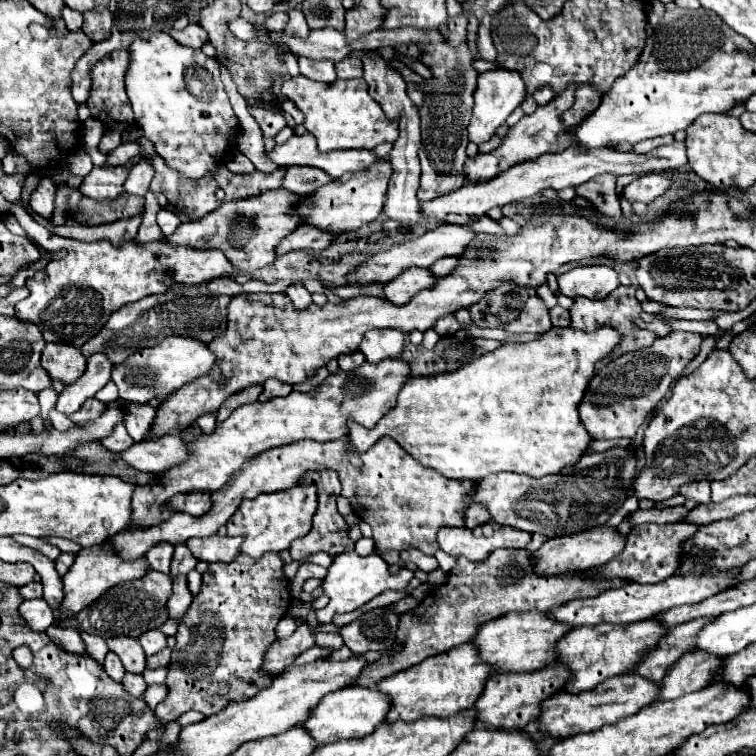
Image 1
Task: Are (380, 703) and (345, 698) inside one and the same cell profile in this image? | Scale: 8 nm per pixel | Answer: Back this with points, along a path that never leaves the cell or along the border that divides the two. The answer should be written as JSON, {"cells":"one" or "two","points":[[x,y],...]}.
{"cells":"one","points":[[374,706]]}

